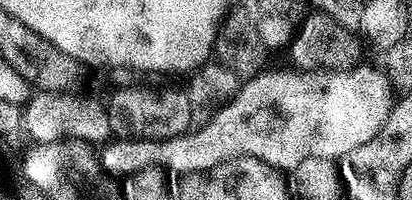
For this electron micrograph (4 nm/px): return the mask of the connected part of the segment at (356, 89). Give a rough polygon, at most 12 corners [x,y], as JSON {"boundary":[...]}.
{"boundary":[[367,63],[259,72],[193,131],[114,139],[107,174],[341,159],[396,90]]}

